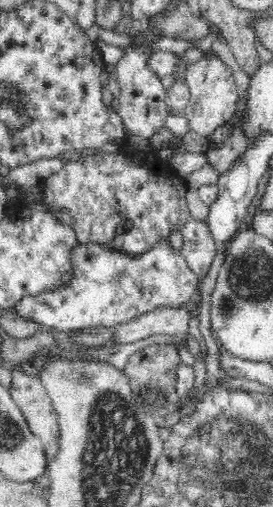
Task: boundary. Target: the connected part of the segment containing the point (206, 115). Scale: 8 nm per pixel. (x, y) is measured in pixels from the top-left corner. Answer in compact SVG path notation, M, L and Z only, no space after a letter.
M205 54L198 62L186 66L183 71L184 83L188 86L189 98L183 116L190 123L191 131L208 137L214 134L219 126L230 122L236 116L237 84L231 68L222 62L217 55Z

